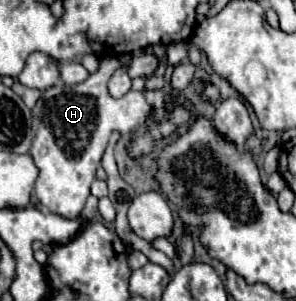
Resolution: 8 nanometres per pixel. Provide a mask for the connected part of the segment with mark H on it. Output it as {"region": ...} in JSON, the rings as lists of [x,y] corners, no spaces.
{"region":[[[103,58],[99,62],[99,70],[85,82],[75,86],[55,84],[53,88],[45,90],[35,104],[35,138],[29,152],[39,168],[35,196],[51,214],[79,218],[89,196],[89,186],[95,180],[95,170],[109,144],[111,132],[119,130],[121,134],[127,134],[143,126],[151,116],[151,106],[147,104],[143,92],[131,90],[117,100],[107,92],[107,80],[117,70],[117,66],[117,58]]]}

